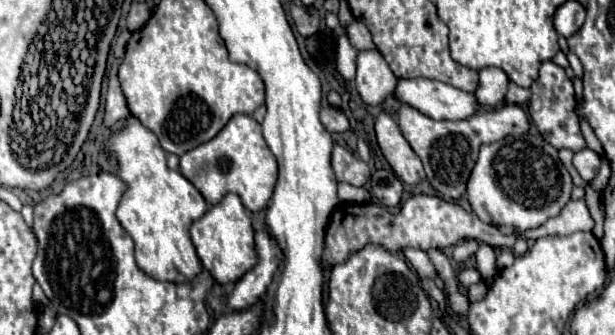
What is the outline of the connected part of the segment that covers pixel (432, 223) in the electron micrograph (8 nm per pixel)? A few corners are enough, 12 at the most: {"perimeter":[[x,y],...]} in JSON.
{"perimeter":[[413,195],[397,215],[341,203],[325,235],[333,267],[373,243],[445,249],[465,239],[511,249],[475,213]]}

